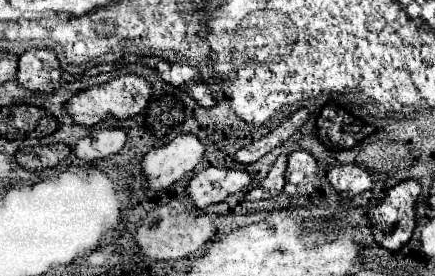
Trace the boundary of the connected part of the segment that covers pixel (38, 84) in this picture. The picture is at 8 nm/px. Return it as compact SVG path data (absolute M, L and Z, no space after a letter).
M30 49L18 61L16 83L28 91L52 93L62 85L60 77L60 63L50 49Z

